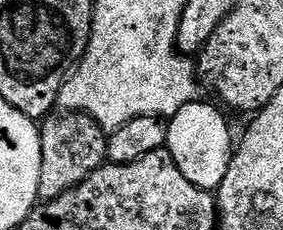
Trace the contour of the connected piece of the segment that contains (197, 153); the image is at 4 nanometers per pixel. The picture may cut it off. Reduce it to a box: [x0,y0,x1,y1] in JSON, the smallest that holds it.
[167,100,235,191]

